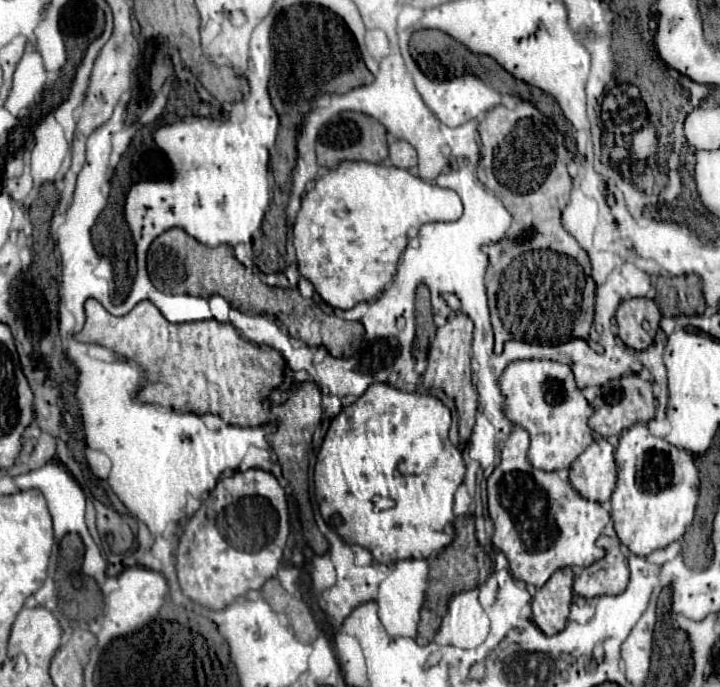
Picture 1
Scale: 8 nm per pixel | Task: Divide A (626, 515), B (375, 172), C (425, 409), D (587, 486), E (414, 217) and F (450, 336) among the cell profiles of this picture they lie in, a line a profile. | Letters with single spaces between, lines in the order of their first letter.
A
B E
C
D
F

